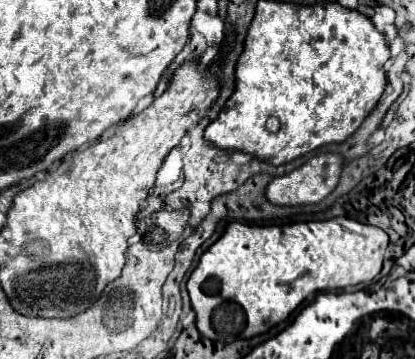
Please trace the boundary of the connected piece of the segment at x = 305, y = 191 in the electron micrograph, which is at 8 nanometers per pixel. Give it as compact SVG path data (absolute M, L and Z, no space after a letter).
M320 153L314 155L312 159L308 159L302 167L274 177L268 187L266 187L266 199L272 205L314 205L320 203L338 183L340 179L340 171L342 171L342 159L338 159L338 155L328 155L328 153Z

